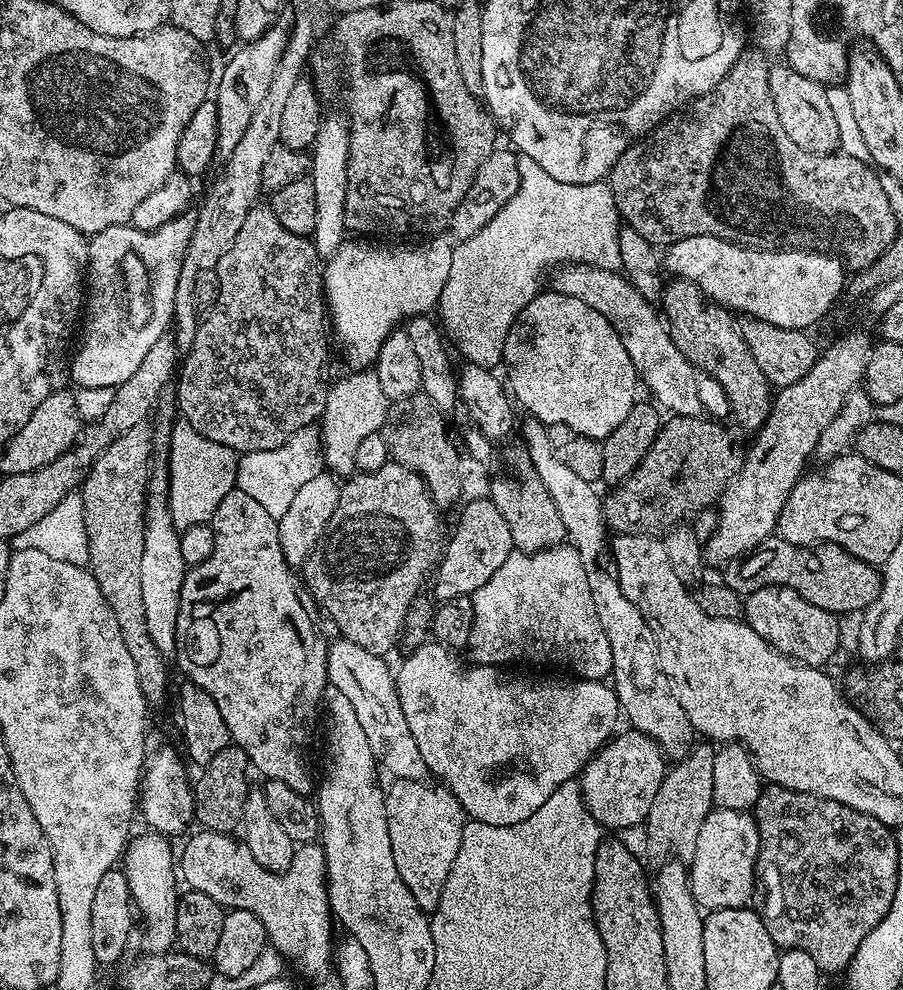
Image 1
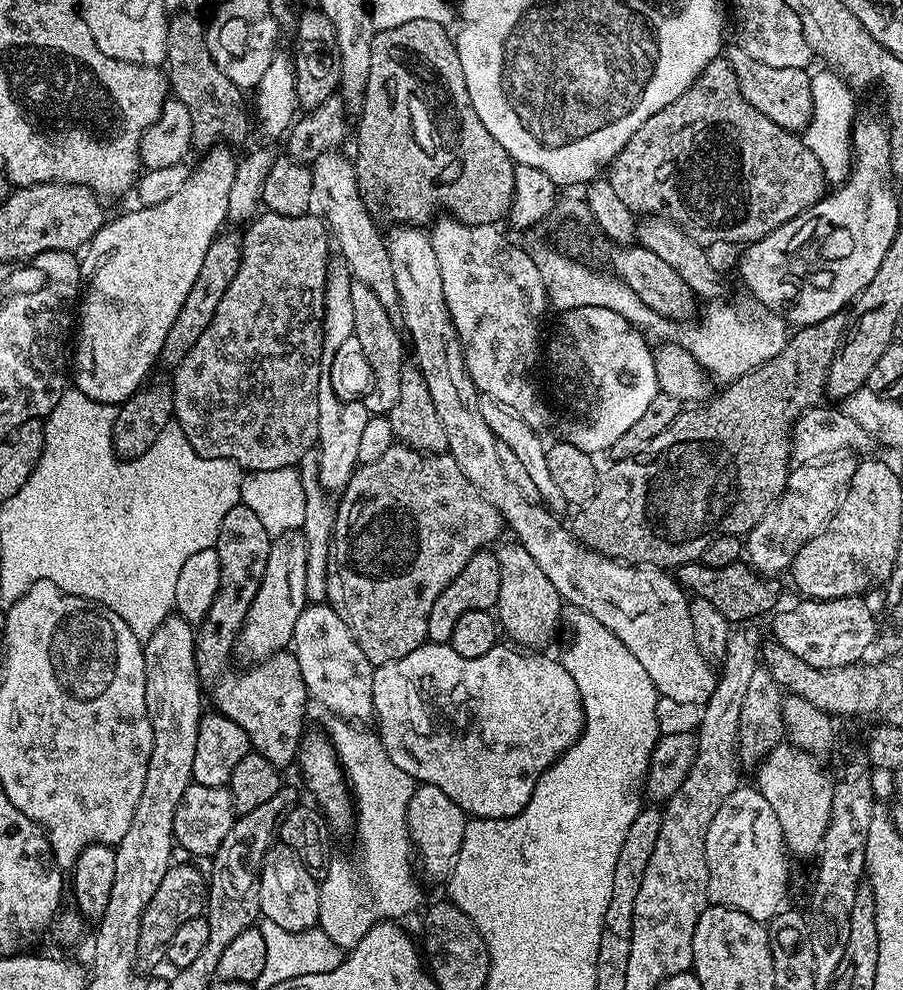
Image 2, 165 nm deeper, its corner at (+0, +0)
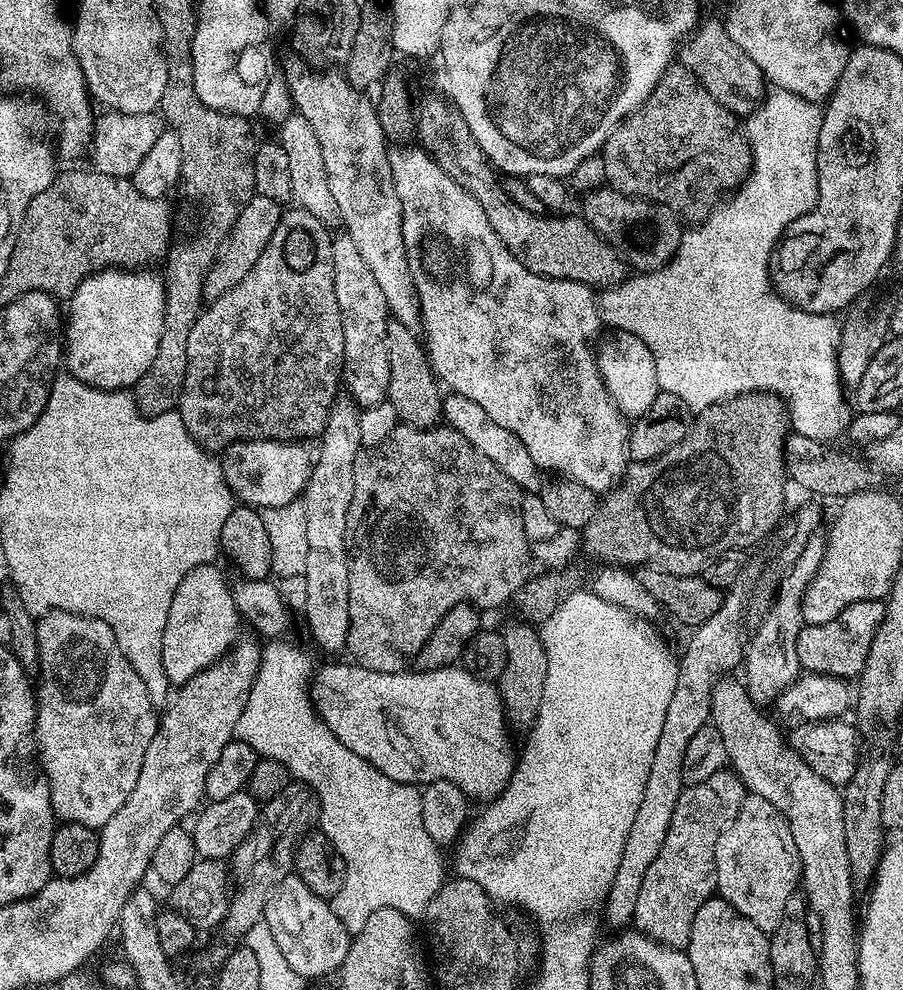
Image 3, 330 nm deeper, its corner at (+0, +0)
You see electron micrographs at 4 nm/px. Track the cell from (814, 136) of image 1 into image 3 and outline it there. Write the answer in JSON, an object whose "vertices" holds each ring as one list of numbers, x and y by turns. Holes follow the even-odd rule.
{"vertices":[[705,19,697,31,687,37,678,49,678,60,683,67,694,73,698,82,723,108,735,112,737,117,747,118,760,107,766,95,766,81,762,70,726,34,719,19]]}

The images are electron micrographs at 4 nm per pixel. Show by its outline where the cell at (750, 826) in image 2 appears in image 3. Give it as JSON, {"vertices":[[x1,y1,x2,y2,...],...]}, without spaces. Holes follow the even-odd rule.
{"vertices":[[745,795,738,810,738,818,734,818,734,822,720,833,716,843,716,892,719,899,734,906,738,914,750,918,754,926,770,934,780,925,786,910,786,901,797,895,801,880,798,846,794,846,794,834,790,834,786,818,766,798]]}

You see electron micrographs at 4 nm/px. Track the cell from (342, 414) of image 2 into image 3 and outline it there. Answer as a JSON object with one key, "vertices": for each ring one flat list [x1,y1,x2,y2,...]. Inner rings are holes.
{"vertices":[[351,398,337,399,322,435,320,452,315,453,312,476,302,493,306,510,306,602,302,615,308,619,312,636,328,652,344,652,350,626,350,582,348,581,348,515,354,494,354,462,361,452,358,418,361,409]]}

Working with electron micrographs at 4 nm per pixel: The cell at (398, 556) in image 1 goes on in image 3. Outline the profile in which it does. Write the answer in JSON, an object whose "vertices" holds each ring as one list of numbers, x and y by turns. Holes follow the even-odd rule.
{"vertices":[[397,423,394,430,390,430,390,435,384,441,378,442,378,446,361,450,358,458,354,462,354,494,350,502,350,514,348,515,348,527,350,529,350,543,348,545,348,581,350,582,350,626,348,627,348,646,347,651,352,652,351,659,360,667,366,670,378,670,379,672,403,672,415,661,418,650,422,650,422,646,426,646,426,638,430,638,430,634,434,634,434,626,438,626,438,622,442,622,442,618,448,610,459,604,471,602,477,609,484,608,500,608,524,583,528,580,528,567,533,567,534,561,532,551,526,542,526,529,522,527,522,489,516,485,517,481,511,476,502,474,502,470,498,470,498,466,494,466,494,462,490,462,490,458,486,458,486,454,482,454,478,450,474,450,474,446,470,446,470,442,466,438,462,438,462,434,458,434,458,430,447,426,437,426,434,428,415,428,409,424]]}

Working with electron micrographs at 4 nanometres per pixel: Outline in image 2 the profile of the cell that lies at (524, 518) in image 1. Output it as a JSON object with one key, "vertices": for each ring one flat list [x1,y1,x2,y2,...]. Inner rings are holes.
{"vertices":[[519,542,512,544,501,543,495,549,498,566,502,574,502,586,498,586,498,602,495,611,498,613,498,624,501,629,508,631,513,645,524,650,540,650,543,644,552,640,556,623,561,623,560,607,562,601,558,590,554,590,554,582,546,578,546,573,534,558,530,558,530,550,523,548]]}

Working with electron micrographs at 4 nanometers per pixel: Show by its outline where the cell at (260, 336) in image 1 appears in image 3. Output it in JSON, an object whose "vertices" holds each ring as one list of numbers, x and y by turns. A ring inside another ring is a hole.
{"vertices":[[292,206,281,211,278,226,274,226,274,235,270,242,266,242,266,250,254,262,250,274,238,282,222,298,211,301,201,311,199,318,190,330,190,342,186,342,186,358,188,359,188,373,186,382,182,386,182,394,178,411,186,430,196,439,201,448,212,454,223,453,231,444,239,440,291,440,293,442,308,442,323,433,328,415,332,413,332,405,338,399,336,387,342,384,341,368,343,366,344,339,342,338,342,314,338,310,338,294,334,294,334,262,332,261,332,237,329,225,323,224,314,214]]}

